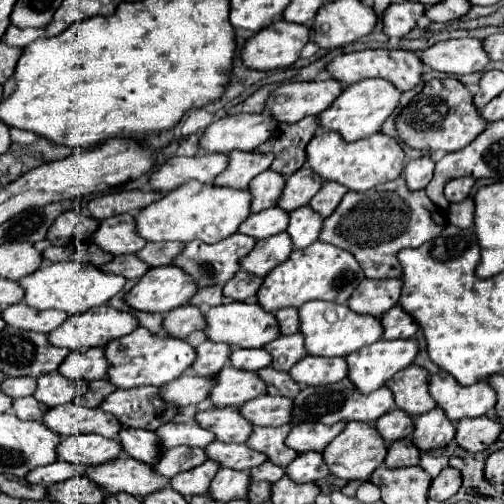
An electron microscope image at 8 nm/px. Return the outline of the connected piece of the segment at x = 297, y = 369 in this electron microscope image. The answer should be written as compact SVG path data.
M307 355L293 365L289 375L301 385L329 385L345 379L345 359L317 359Z

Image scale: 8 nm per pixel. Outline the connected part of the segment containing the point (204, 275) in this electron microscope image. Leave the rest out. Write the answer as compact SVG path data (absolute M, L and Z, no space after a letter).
M235 233L215 245L187 243L173 265L185 269L201 289L211 285L223 287L241 269L241 257L249 255L253 247L255 239L243 233Z

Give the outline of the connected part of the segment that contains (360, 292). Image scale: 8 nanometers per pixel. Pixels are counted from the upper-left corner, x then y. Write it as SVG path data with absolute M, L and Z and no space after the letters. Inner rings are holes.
M365 279L359 283L355 293L351 295L351 303L347 305L357 313L381 317L387 309L391 309L399 301L399 295L401 295L401 279Z

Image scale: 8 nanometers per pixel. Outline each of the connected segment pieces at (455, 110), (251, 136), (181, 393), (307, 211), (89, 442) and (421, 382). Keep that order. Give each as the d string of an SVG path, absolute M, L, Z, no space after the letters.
M431 79L425 83L423 91L407 105L397 117L399 137L415 149L423 151L459 151L467 147L481 131L485 131L487 121L473 105L471 93L457 79Z
M265 113L227 115L205 129L201 149L207 153L229 153L233 149L253 151L265 143L275 129L277 121Z
M185 373L177 377L173 383L167 383L165 387L161 387L159 393L165 401L175 403L179 407L187 407L187 405L197 405L199 401L207 399L215 383L217 383L215 375L201 377L201 375Z
M309 205L299 207L297 211L289 213L289 227L287 233L293 239L293 245L297 249L309 247L311 243L315 243L319 239L321 227L323 227L323 217L317 215Z
M73 435L59 443L57 455L61 461L95 467L123 455L123 447L117 439L105 439L101 435Z
M409 365L407 369L401 369L385 385L393 391L397 407L413 417L429 413L437 405L429 395L429 371L419 365Z

